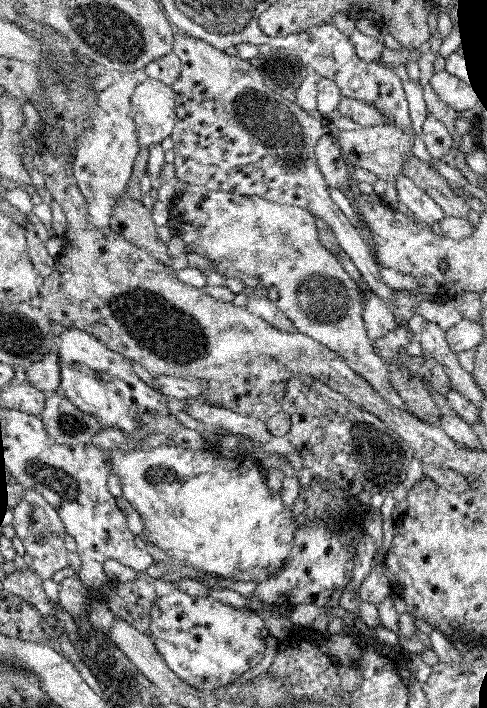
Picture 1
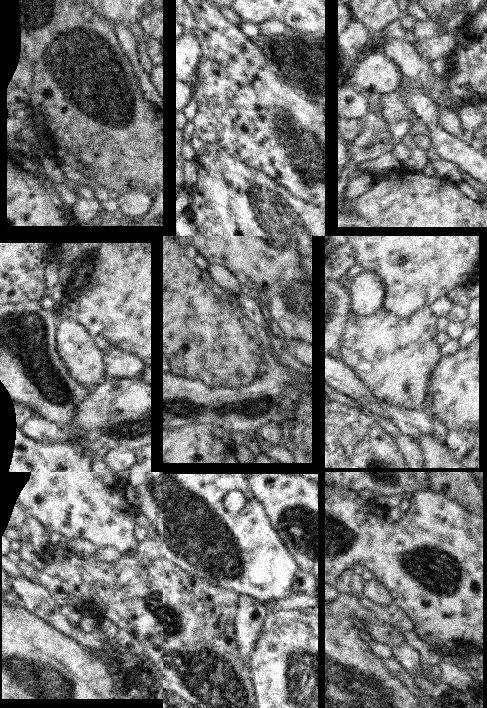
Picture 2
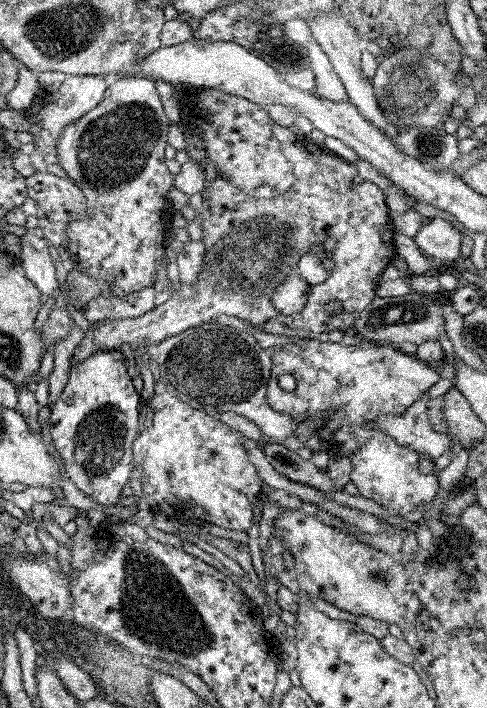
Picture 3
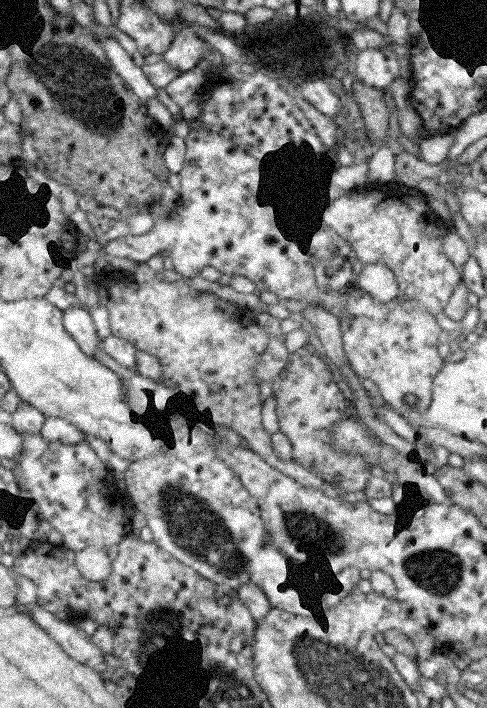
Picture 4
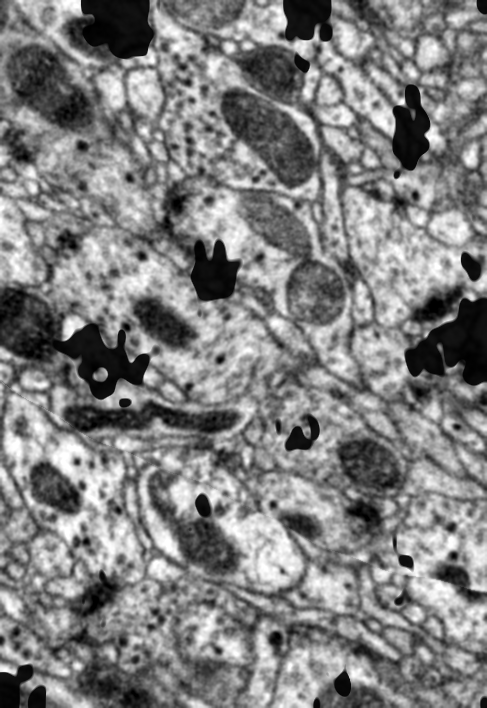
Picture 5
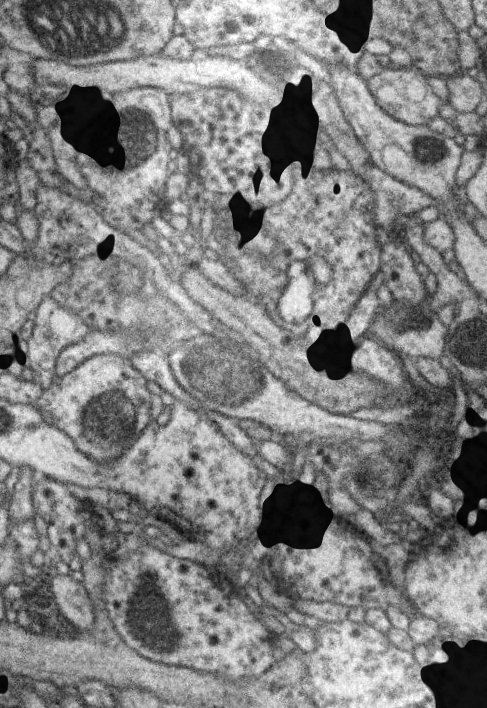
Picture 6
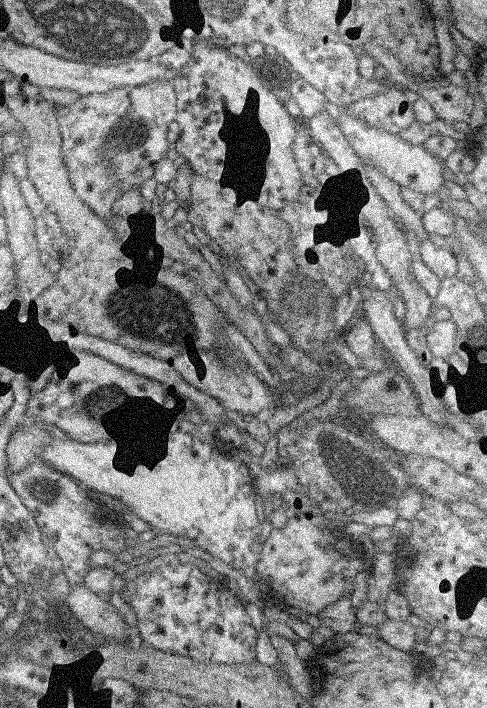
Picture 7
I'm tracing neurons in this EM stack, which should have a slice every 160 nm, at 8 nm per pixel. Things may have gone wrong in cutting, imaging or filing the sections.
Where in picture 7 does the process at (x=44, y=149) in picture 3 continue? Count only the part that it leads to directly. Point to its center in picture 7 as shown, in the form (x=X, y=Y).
(x=87, y=124)

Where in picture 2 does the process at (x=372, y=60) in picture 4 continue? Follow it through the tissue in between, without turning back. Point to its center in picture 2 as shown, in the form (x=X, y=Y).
(x=374, y=73)

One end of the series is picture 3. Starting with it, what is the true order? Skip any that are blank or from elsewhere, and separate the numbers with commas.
3, 6, 7, 1, 5, 2, 4

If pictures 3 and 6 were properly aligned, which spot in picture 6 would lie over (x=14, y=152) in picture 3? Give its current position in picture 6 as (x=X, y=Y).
(x=15, y=152)

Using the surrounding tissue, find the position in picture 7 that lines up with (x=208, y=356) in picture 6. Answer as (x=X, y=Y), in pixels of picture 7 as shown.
(x=209, y=350)

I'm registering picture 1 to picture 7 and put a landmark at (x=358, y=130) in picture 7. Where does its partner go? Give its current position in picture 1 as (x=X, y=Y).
(x=362, y=121)

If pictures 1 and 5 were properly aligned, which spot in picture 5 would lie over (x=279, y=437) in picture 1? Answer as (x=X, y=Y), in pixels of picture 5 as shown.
(x=248, y=439)

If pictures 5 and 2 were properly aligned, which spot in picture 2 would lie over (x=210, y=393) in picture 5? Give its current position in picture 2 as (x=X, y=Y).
(x=214, y=380)

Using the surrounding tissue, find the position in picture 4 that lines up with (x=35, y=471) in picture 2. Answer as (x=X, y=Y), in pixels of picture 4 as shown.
(x=50, y=464)

